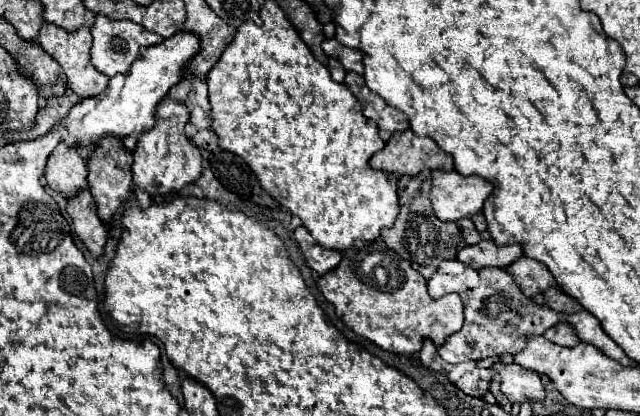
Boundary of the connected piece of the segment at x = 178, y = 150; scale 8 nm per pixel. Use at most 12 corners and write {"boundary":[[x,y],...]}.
{"boundary":[[164,98],[134,150],[134,188],[182,192],[202,174],[190,114]]}

